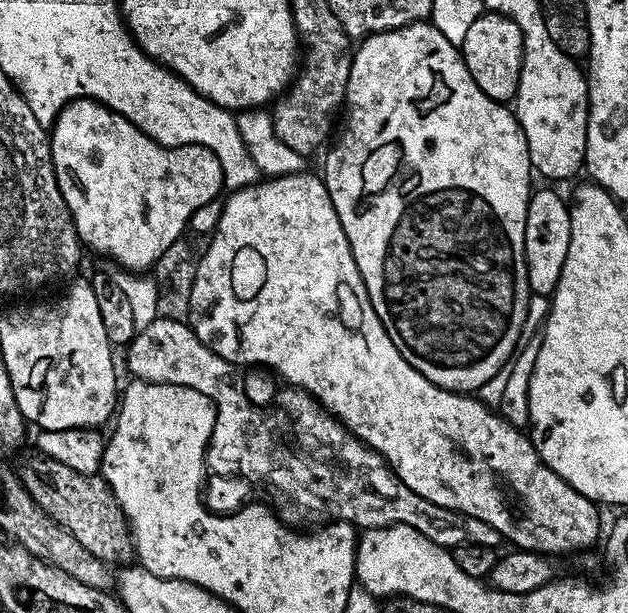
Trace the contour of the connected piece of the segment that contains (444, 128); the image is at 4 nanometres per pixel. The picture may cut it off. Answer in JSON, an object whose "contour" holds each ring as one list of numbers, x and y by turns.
{"contour":[[415,21,415,23,406,27,398,27,397,29,382,31,381,33,372,33,369,37,363,38,355,46,352,54,350,79,346,83,344,105,346,106,346,113,348,109,348,122,344,125,344,134,340,138,338,138,339,136,335,138,335,141,337,140,336,146,324,157,322,180,326,191,330,195,330,199,334,203,334,211,338,211,338,219,342,223,342,231,346,231,346,239,350,243,350,251,354,255,354,263,362,275,366,291,370,295,370,303,374,307,378,319,382,319,382,327,386,327,386,335,390,335,394,347,398,347,402,359,406,363,410,363,410,367,414,367,422,375,426,375,429,386,436,389,449,389,451,393,471,394,473,391,476,391,472,389,480,389,488,380,493,380,496,377,498,367,502,367,502,363,506,363,516,353,518,335,525,332,526,326,524,326,524,320,529,320,530,317,528,312,530,290,528,287,528,272,524,262,524,224,528,214,528,201,534,192,534,184,532,185,534,170,532,160,528,154,528,148,526,147,526,135,522,131,520,120,516,118,516,114,511,108,508,110,509,106,507,104,490,99,490,95,486,95,482,91,482,87,478,87,478,83,474,83,474,79,466,67,464,56,460,54,459,48,452,45,450,39,446,39,446,35,442,35,442,31,438,31,438,27,428,21]]}

